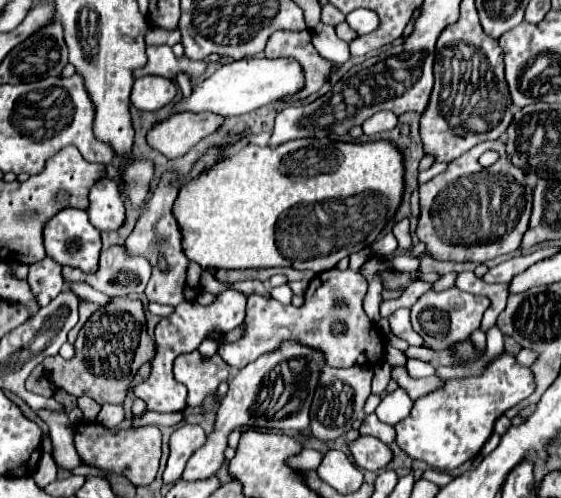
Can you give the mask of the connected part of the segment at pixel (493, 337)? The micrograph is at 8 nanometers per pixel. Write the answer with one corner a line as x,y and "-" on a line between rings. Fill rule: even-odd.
497,326
487,330
487,354
499,356
503,352
503,332
499,332

